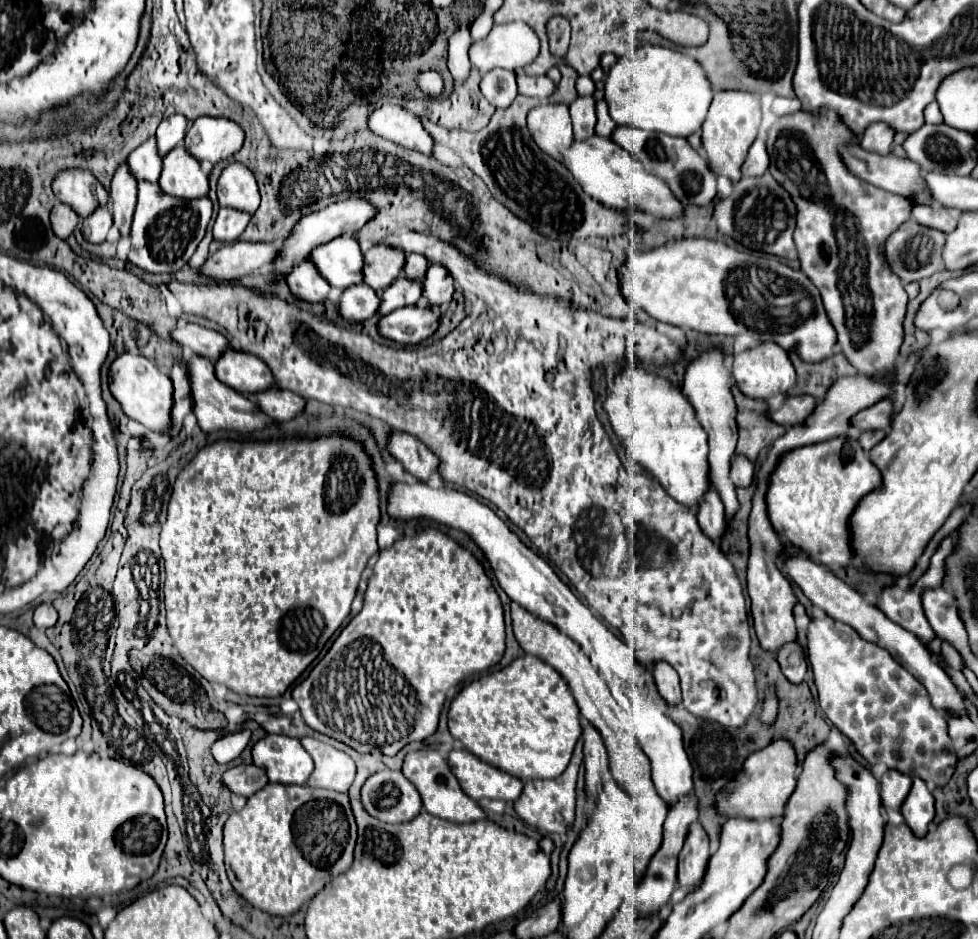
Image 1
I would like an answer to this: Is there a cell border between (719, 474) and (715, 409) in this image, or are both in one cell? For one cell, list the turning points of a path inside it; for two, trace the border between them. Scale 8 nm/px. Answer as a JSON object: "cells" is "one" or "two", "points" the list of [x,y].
{"cells":"one","points":[[723,442]]}

